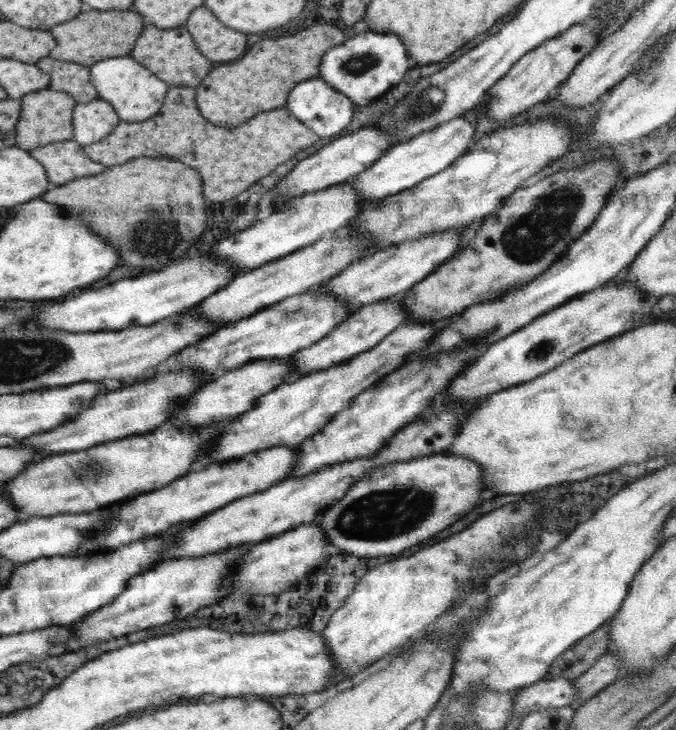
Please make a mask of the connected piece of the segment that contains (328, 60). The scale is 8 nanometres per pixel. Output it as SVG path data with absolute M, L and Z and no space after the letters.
M367 31L346 38L342 44L327 50L319 66L319 76L354 104L366 106L396 86L410 68L413 63L400 38L394 34Z

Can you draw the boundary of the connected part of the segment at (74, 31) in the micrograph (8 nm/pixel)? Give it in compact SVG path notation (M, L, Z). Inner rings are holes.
M90 10L76 16L70 22L63 22L53 26L49 31L56 39L56 48L49 52L52 59L75 62L90 67L104 59L126 57L133 49L136 39L142 34L146 22L134 10Z

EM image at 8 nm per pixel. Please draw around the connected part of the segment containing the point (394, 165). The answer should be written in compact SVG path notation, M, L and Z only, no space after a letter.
M474 109L464 115L453 118L436 126L435 129L424 131L408 141L397 143L372 166L365 168L349 183L357 190L361 200L382 199L416 186L424 179L447 169L458 157L464 155L474 142L474 130L479 112Z

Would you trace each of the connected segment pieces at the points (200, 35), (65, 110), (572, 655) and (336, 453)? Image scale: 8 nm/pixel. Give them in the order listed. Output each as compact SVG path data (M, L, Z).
M196 8L184 23L196 48L214 62L240 58L249 47L249 36L224 26L208 8Z
M50 88L26 93L21 98L21 115L16 125L15 145L22 150L30 151L53 142L72 139L73 110L77 104L71 94Z
M608 619L600 628L578 640L574 646L563 650L562 654L550 665L546 677L550 679L567 678L574 681L584 674L599 656L607 652L609 642L611 642L610 625L611 619Z
M466 347L456 349L451 356L438 353L436 358L414 360L386 375L376 385L369 387L354 398L348 408L335 414L322 430L293 447L297 464L289 478L303 477L330 465L338 465L376 454L390 442L396 431L416 420L417 416L447 389L453 378L456 378L461 370L468 367L474 358L486 349Z

